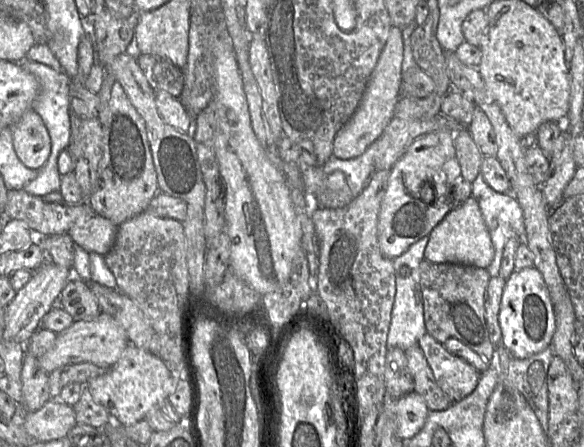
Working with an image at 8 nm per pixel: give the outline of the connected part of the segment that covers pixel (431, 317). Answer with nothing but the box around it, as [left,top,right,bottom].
[419,259,496,361]

